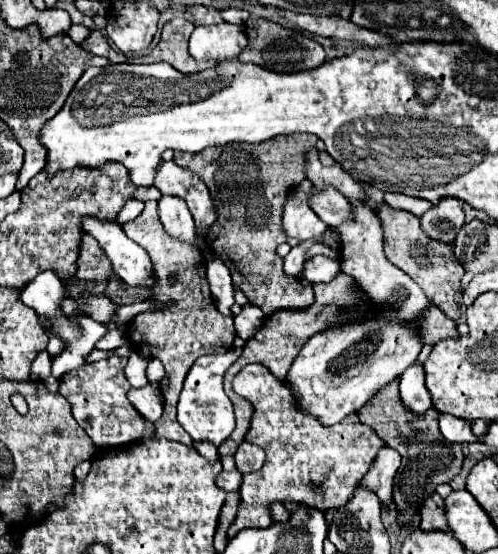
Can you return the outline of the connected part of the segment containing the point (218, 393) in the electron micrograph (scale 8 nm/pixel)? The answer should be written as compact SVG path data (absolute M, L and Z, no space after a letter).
M233 348L223 354L213 354L213 356L201 356L189 370L185 378L185 388L179 398L179 410L177 410L177 420L185 428L185 432L195 440L207 440L213 442L215 446L221 446L229 438L235 426L235 416L233 416L233 406L231 400L225 396L223 388L223 374L225 370L239 358L241 350Z

